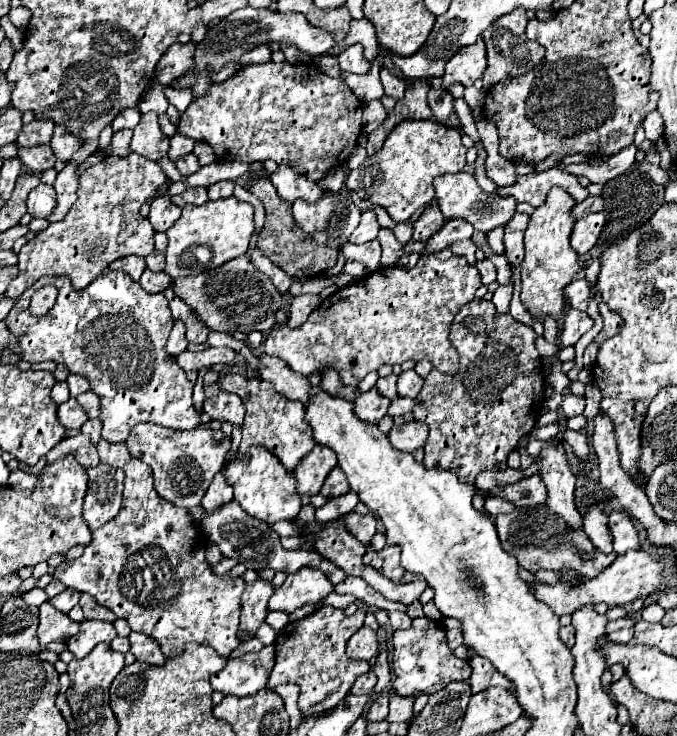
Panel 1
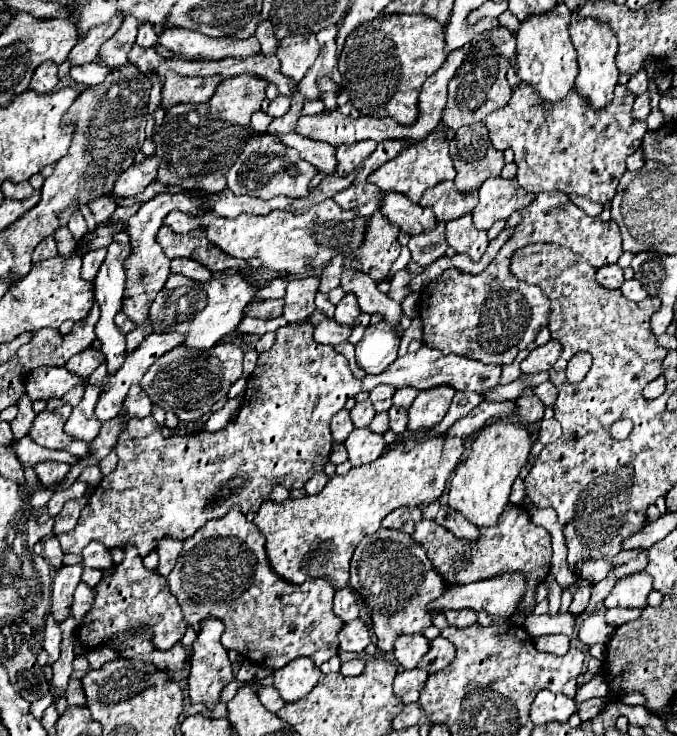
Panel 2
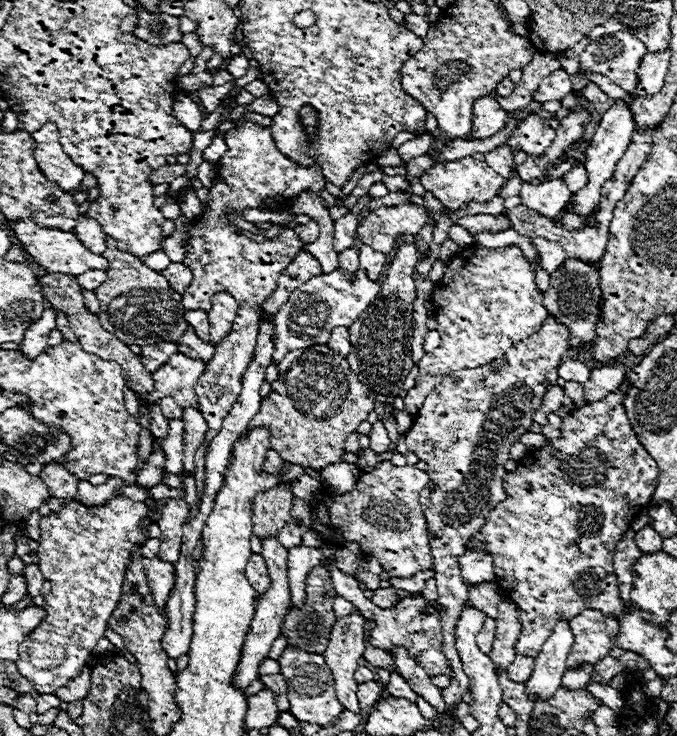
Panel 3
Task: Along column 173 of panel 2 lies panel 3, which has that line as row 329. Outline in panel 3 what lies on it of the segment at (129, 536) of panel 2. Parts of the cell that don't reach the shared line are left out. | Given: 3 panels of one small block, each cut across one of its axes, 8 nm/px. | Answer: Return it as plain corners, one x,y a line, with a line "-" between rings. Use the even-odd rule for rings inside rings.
466,246
444,268
444,278
434,284
432,308
438,318
440,346
418,362
416,386
408,390
404,406
416,414
426,394
450,372
476,368
500,358
508,348
532,336
548,316
544,296
534,284
538,262
530,262
518,246
482,248

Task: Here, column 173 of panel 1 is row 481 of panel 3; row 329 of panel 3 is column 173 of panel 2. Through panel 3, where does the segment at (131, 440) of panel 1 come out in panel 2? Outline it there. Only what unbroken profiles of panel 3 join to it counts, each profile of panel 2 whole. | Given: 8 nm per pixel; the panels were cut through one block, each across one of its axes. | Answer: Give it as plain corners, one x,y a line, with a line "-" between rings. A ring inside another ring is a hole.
172,538
162,540
156,550
160,554
160,562
158,562
156,572
160,576
168,576
170,570
174,568
174,564
176,564
176,558
178,558
180,550
182,550
182,540
172,540

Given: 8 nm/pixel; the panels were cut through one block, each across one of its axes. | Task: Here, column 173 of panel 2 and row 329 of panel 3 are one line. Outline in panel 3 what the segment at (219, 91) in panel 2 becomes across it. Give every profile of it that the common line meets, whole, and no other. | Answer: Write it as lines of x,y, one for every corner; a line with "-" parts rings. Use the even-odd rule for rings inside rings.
110,236
102,256
108,256
110,268
106,270
106,282
94,290
96,298
100,300
100,324
128,346
146,346
156,340
178,342
178,338
188,330
188,322
184,320
186,308
182,306
182,296
168,284
168,280
150,270
138,256
118,250
116,240

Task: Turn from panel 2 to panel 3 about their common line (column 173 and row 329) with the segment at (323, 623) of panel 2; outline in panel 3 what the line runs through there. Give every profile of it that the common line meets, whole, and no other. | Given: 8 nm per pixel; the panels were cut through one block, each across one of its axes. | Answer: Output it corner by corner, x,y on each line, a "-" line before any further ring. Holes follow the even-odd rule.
568,258
560,266
560,270
550,276
550,290
544,292
544,306
548,308
548,312
552,316
556,316
558,320
564,320
568,324
568,328
572,332
570,346
576,348
578,352
582,352
586,342
596,338
594,330
596,330
598,312
600,312
600,300
602,300
602,292
600,292
598,282
600,282
598,266
586,264
582,260

